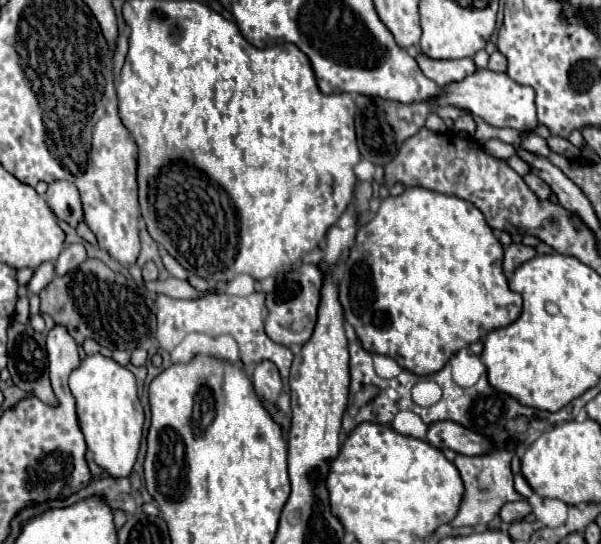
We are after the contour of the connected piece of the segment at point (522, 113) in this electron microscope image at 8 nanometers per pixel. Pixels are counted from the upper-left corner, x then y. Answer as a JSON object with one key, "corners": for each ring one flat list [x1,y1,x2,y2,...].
{"corners":[[476,69,476,73,468,75,464,81,452,81,452,85,444,85,440,97,432,97,432,101,428,103,440,107,466,109,492,127,512,127,516,131,532,131,538,125,534,89,522,87,514,83,506,73,496,73,490,69]]}

